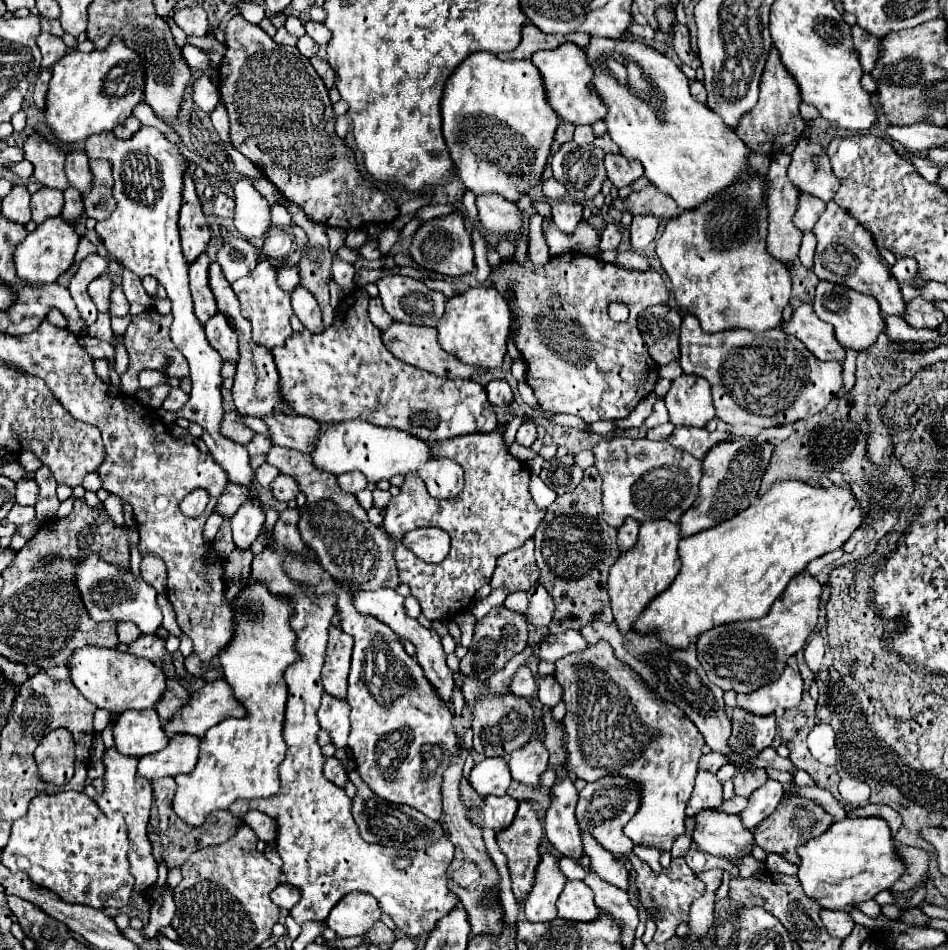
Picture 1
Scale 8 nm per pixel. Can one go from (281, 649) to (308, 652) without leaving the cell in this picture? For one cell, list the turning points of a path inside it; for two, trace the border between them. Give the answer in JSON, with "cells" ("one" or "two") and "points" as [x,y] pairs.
{"cells":"two","points":[[273,596],[283,597],[291,605],[292,616],[290,625],[296,634],[294,647],[298,656],[296,661],[284,673],[288,689],[286,705]]}

